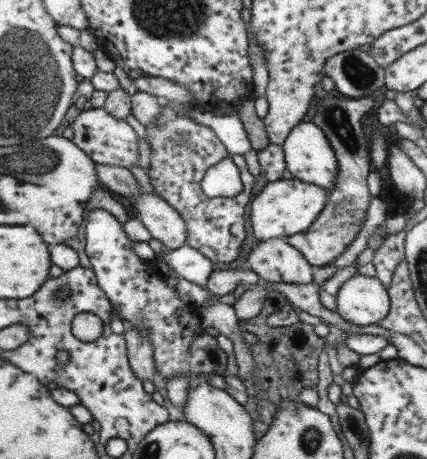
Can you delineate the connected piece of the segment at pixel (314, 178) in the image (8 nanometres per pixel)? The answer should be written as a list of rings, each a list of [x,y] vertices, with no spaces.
[[[302,121],[290,130],[282,145],[287,169],[290,170],[293,178],[308,184],[316,184],[329,194],[338,178],[338,159],[324,131],[312,122]]]

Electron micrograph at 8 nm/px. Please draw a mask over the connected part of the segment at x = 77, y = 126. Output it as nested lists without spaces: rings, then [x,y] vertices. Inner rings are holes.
[[[92,108],[82,111],[73,124],[74,136],[72,142],[76,143],[97,164],[110,164],[110,166],[124,166],[130,169],[138,164],[138,135],[125,120],[114,118],[104,108]]]

